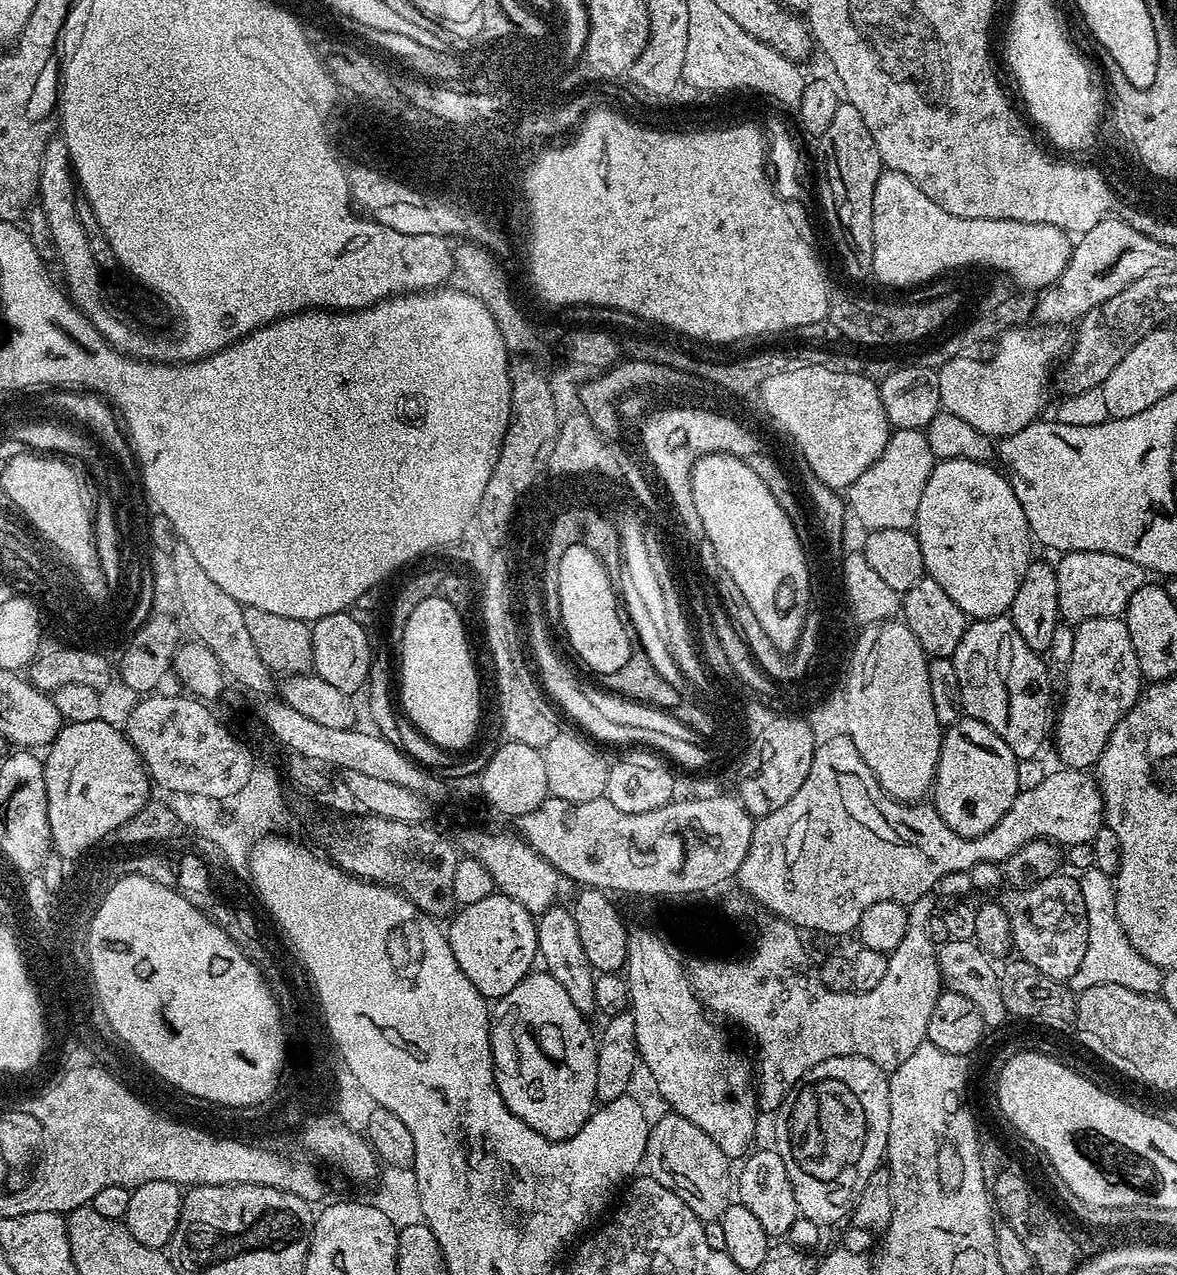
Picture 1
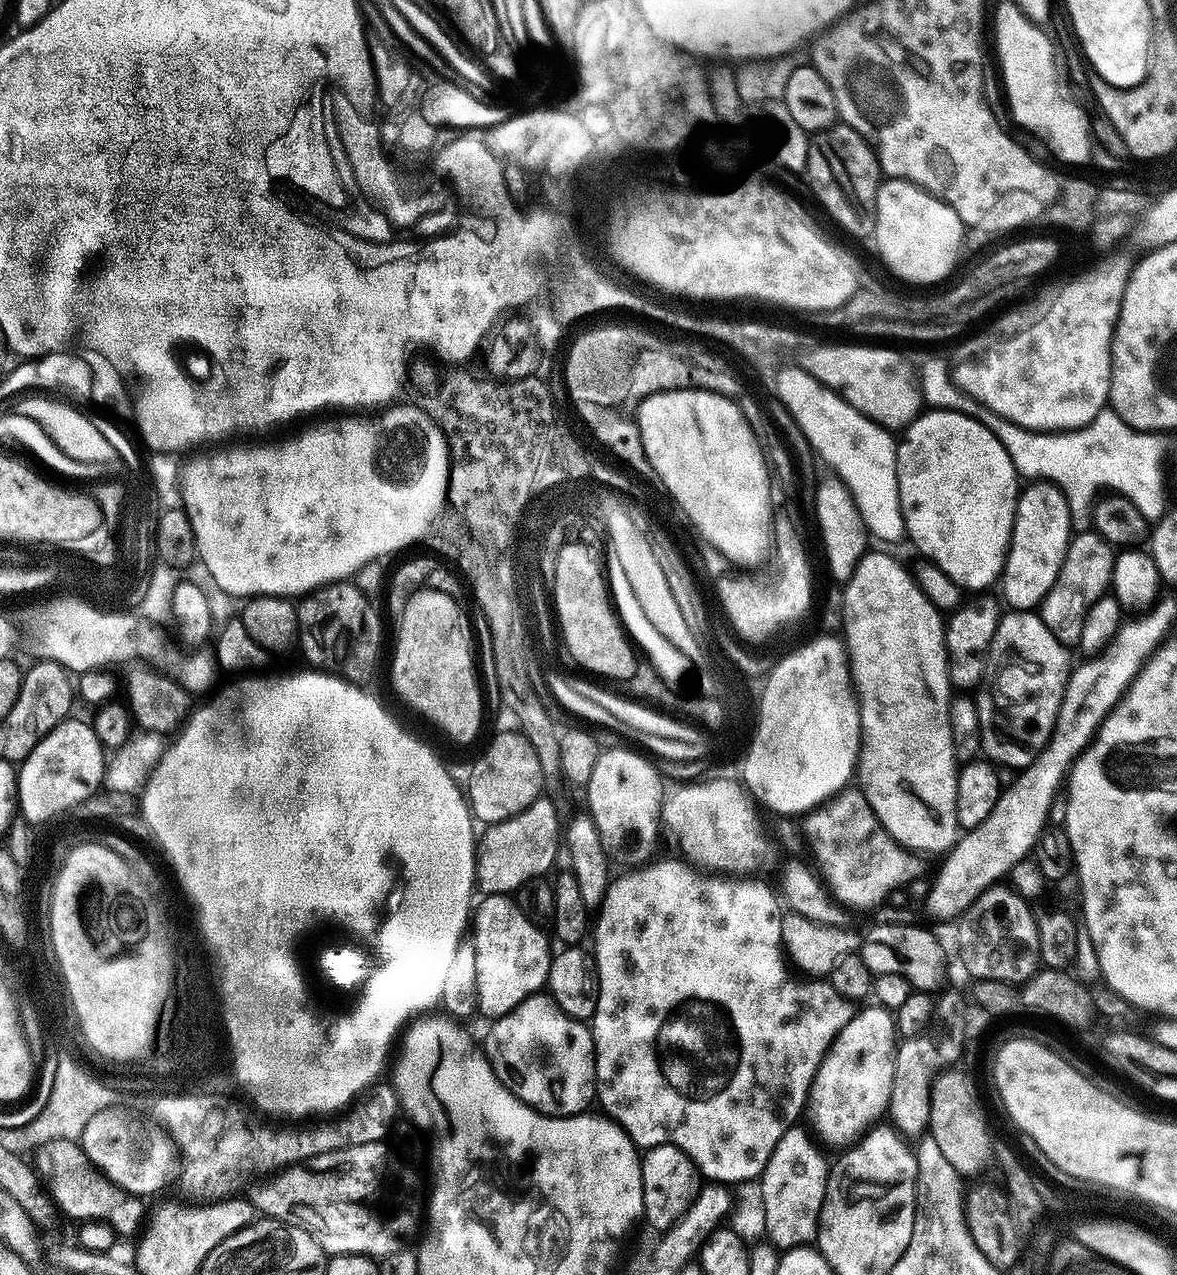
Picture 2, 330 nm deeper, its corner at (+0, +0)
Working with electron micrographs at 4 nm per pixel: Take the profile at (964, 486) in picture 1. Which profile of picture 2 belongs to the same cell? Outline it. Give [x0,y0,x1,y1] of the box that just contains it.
[896,408,1018,589]

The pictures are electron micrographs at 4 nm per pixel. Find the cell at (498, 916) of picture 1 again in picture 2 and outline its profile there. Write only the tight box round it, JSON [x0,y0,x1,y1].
[474,894,554,1018]

